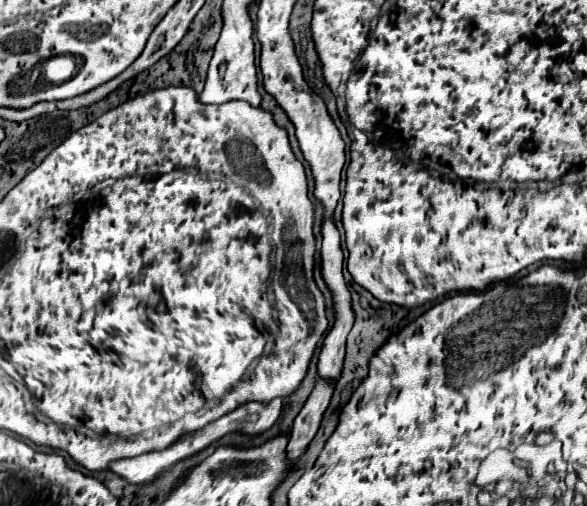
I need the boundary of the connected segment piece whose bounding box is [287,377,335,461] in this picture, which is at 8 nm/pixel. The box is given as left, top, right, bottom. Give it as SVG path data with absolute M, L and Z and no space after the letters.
M317 377L311 395L307 397L303 409L299 411L299 415L293 421L293 429L291 429L289 445L287 445L289 459L295 461L305 453L307 445L311 443L313 435L319 429L319 423L321 423L321 417L329 405L333 387L335 387L333 383L321 383L321 377Z

